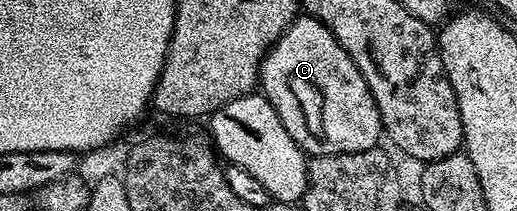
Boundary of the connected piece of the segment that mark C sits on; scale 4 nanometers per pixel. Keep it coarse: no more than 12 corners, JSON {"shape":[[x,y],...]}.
{"shape":[[294,17],[259,86],[306,155],[382,141],[379,108],[318,18]]}

